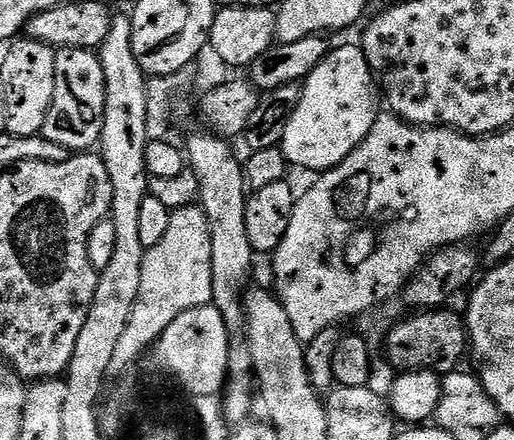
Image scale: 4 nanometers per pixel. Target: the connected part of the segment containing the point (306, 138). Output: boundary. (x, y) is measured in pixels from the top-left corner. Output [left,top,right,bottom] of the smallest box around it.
[279,43,379,174]

